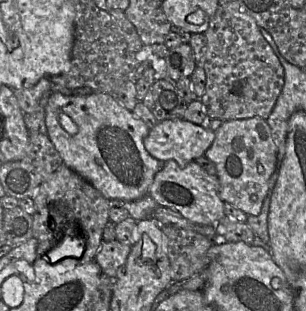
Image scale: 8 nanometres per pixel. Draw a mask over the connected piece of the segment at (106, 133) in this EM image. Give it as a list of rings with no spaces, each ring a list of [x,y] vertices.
[[[52,92],[45,107],[47,135],[63,159],[63,163],[92,184],[109,200],[137,200],[148,194],[155,174],[163,162],[151,156],[144,146],[144,138],[150,129],[115,97],[108,93],[92,92],[89,95],[65,95]]]

